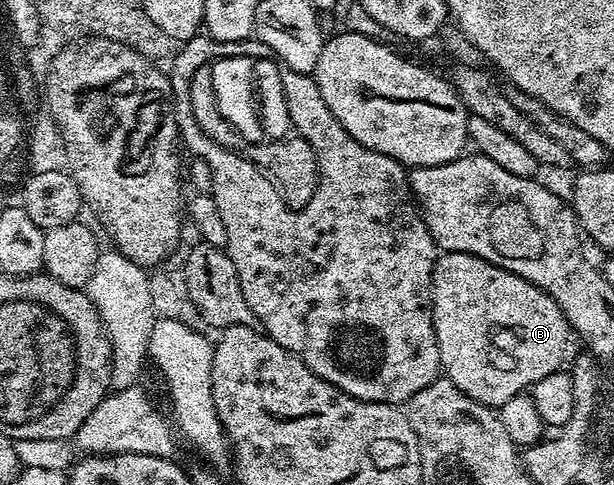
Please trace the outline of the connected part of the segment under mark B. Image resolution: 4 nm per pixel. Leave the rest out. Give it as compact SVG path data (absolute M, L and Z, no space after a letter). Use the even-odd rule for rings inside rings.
M444 252L437 255L436 265L432 271L432 325L436 331L443 375L450 382L454 382L454 386L458 386L458 390L462 390L462 394L474 398L474 402L485 404L487 408L493 410L499 410L503 404L510 402L510 398L531 389L532 385L537 384L542 378L546 378L546 374L561 371L563 364L560 363L564 360L564 351L568 348L568 336L570 337L568 319L564 317L564 311L556 305L552 296L538 286L534 286L526 278L522 278L510 270L502 270L474 254L465 252Z

